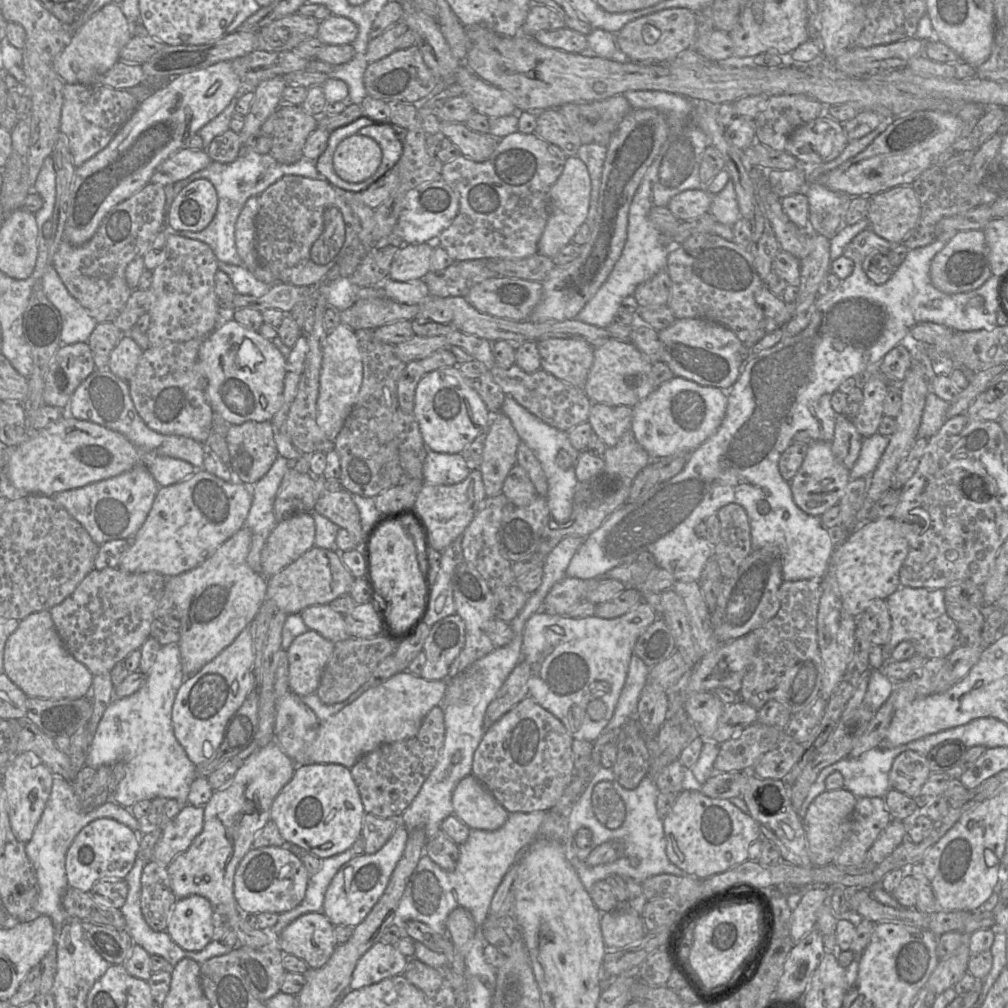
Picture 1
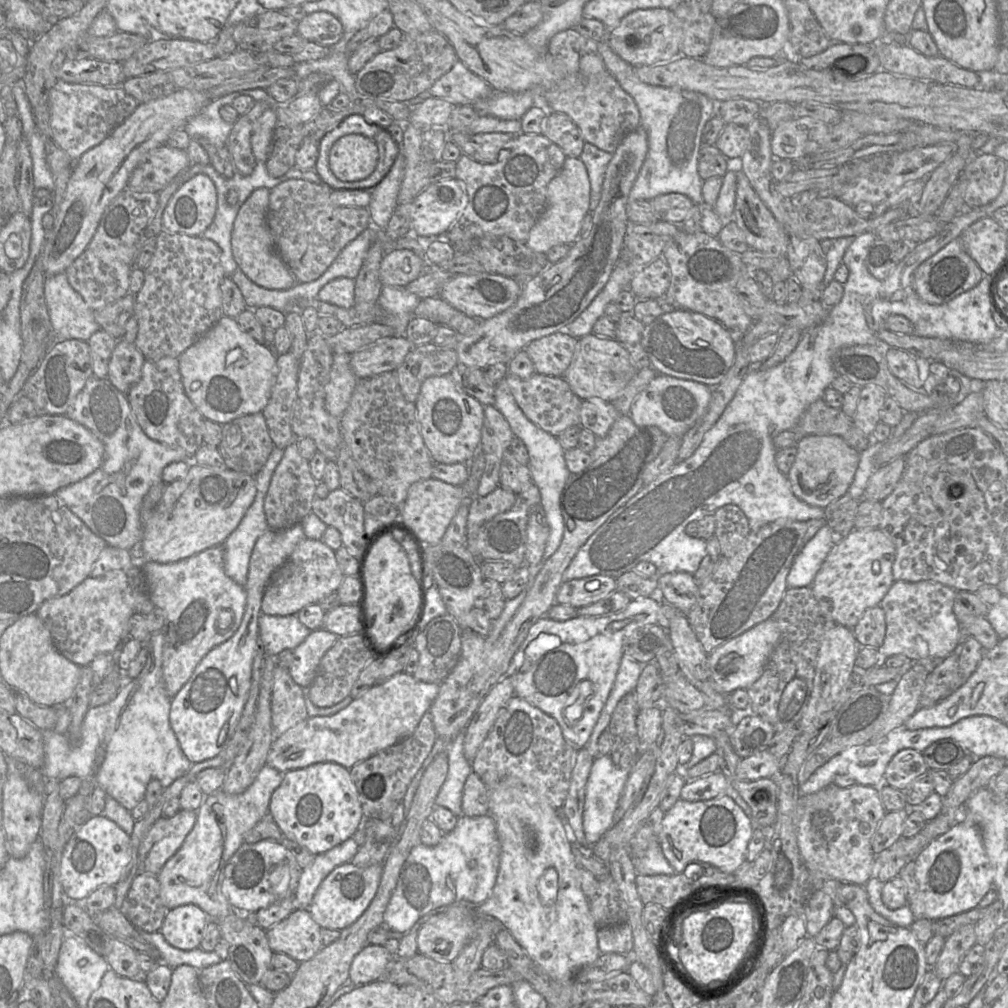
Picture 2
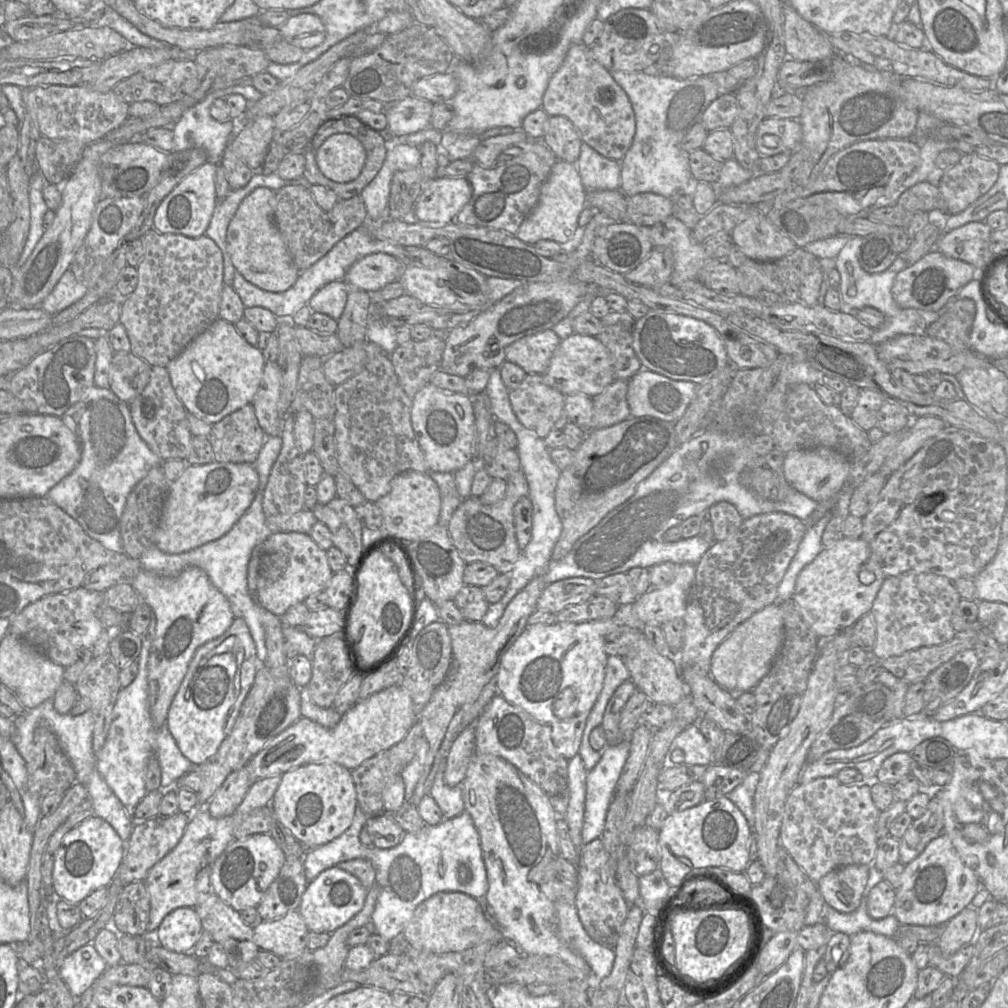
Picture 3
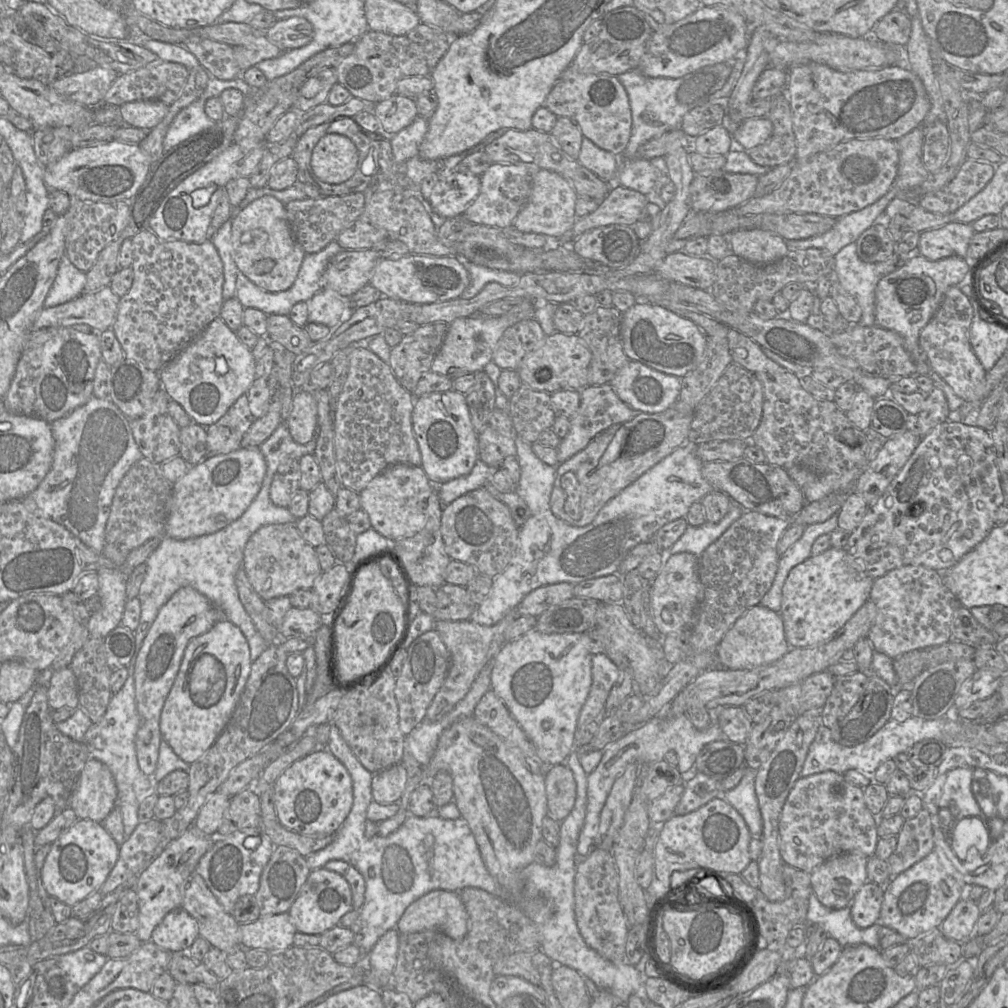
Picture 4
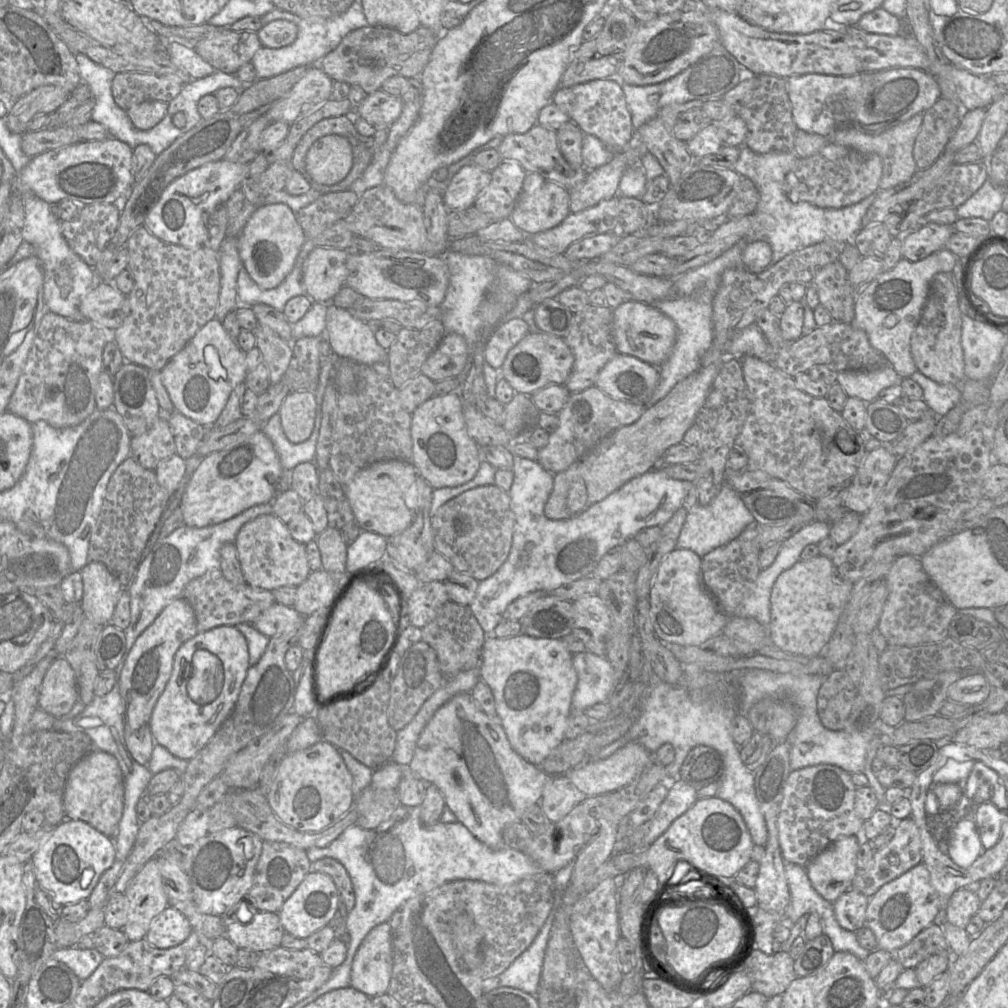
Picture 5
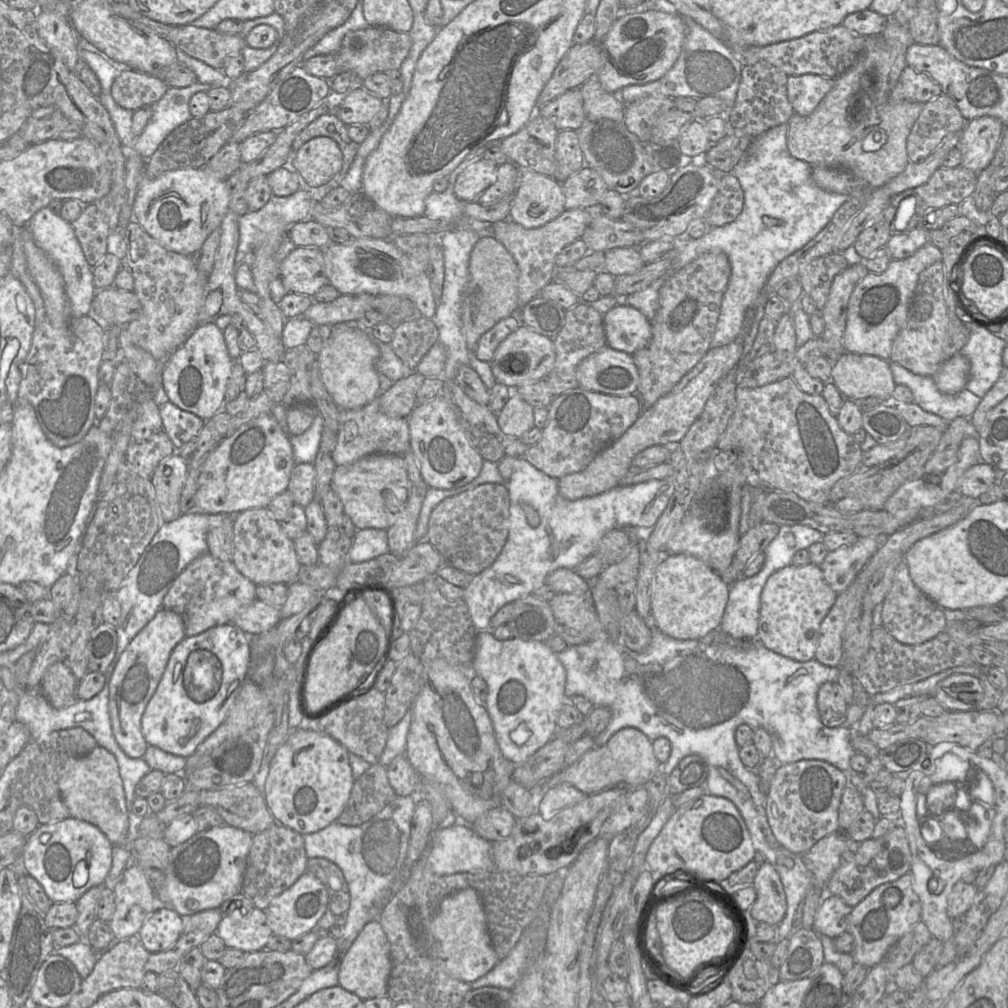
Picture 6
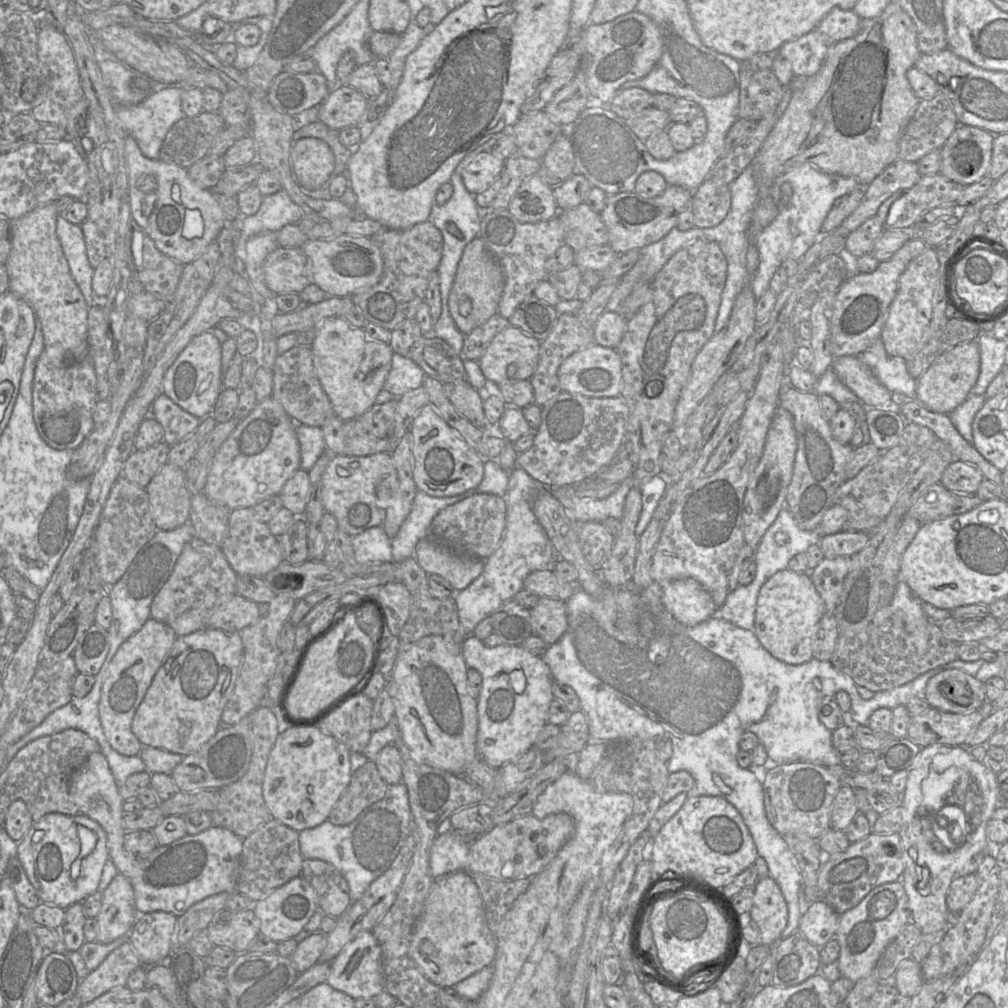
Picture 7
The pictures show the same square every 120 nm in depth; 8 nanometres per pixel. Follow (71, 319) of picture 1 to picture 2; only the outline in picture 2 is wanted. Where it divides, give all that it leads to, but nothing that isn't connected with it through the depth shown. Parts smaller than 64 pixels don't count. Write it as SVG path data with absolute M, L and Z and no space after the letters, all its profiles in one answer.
M64 272L45 278L44 296L50 321L54 330L51 345L69 339L88 341L93 333L101 329L96 322L94 311L86 304L83 297L70 285Z

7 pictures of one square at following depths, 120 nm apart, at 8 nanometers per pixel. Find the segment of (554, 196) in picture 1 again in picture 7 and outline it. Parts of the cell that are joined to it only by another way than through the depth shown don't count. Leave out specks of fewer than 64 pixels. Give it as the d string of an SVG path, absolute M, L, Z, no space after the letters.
M537 174L524 180L511 198L507 209L521 223L550 220L559 212L553 188Z

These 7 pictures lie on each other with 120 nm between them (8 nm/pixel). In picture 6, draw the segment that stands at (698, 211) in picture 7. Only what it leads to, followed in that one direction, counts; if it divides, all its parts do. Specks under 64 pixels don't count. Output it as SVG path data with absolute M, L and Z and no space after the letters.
M718 174L718 192L703 220L710 227L732 223L742 212L744 193L733 174Z

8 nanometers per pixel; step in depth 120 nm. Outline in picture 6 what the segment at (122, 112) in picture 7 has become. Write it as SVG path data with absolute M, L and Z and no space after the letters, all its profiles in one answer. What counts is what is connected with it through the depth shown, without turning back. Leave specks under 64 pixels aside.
M196 82L185 88L169 87L164 96L152 105L152 116L142 132L142 136L139 136L139 140L133 140L135 143L139 142L139 148L133 149L132 153L139 154L145 160L151 157L175 128L192 118L189 110L191 97L200 91L208 92L213 87L215 86L200 82Z

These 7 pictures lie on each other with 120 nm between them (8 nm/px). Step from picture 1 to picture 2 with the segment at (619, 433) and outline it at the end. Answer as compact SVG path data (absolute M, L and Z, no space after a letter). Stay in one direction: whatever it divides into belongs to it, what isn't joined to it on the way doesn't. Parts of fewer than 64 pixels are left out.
M582 400L579 425L592 432L597 438L602 438L606 436L619 415L611 402Z

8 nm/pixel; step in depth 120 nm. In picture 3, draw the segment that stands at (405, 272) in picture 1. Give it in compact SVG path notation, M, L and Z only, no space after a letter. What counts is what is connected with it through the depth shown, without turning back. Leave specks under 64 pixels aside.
M373 253L353 264L347 271L344 281L350 289L372 293L399 280L405 266L393 255Z

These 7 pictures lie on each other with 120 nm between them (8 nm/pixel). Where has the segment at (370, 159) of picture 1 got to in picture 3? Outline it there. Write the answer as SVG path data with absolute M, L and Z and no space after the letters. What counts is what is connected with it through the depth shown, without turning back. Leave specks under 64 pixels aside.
M350 134L332 135L316 151L316 162L320 171L338 183L355 180L365 161L366 151L363 145Z

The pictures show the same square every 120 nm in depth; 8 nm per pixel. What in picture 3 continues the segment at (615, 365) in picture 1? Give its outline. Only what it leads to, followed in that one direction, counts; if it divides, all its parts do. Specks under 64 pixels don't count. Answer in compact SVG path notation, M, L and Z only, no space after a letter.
M577 333L561 340L550 359L548 369L541 376L545 384L565 396L585 394L593 397L615 380L613 361L608 349L597 337Z

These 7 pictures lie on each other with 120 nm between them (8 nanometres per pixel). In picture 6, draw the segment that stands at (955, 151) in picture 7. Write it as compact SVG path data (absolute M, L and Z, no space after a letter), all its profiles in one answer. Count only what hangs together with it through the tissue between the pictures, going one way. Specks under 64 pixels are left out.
M982 116L966 122L956 146L962 156L960 166L975 173L989 166L1005 128L999 119L991 116Z

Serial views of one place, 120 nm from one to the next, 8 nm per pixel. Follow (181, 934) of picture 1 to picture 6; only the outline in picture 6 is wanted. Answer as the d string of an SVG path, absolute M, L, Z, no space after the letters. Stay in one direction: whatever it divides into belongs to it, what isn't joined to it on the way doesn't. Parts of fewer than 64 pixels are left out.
M158 907L144 921L138 937L149 952L156 953L171 948L182 930L182 916L170 907Z

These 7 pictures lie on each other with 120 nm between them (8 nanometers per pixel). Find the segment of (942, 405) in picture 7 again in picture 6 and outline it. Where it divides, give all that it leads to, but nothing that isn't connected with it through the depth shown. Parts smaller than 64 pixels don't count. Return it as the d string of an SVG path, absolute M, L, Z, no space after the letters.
M957 353L945 360L934 374L933 380L941 392L955 394L966 387L969 375L969 360L961 353Z

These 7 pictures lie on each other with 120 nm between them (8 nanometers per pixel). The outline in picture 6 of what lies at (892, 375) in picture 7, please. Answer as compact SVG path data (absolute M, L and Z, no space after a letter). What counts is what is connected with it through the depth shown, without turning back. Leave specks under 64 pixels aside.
M890 360L889 365L896 385L909 387L915 403L948 422L957 417L970 418L982 400L967 388L955 394L943 393L937 388L933 377L915 374Z

